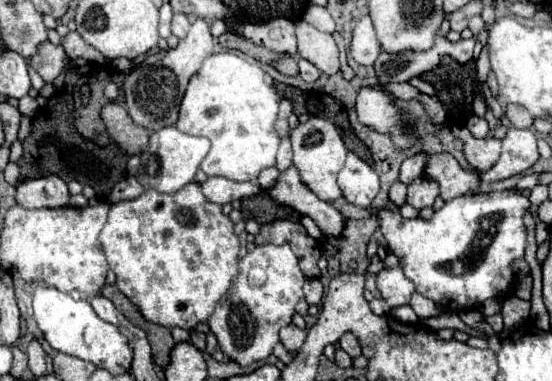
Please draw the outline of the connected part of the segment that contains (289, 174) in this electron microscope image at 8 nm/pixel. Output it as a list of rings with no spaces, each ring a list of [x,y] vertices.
[[[292,165],[286,169],[280,177],[274,189],[270,189],[270,195],[284,205],[290,205],[302,215],[308,215],[326,237],[336,237],[344,233],[346,217],[328,201],[318,199],[300,179],[298,169]]]

